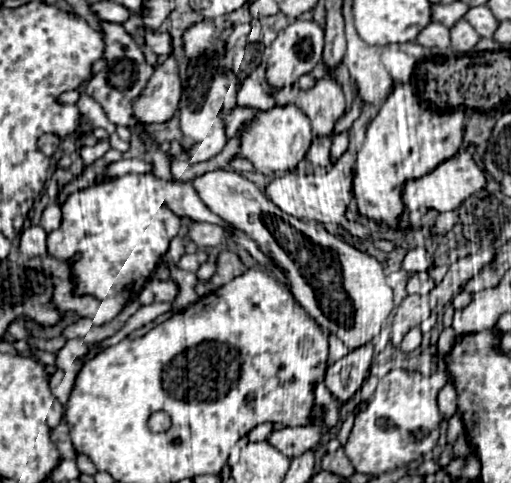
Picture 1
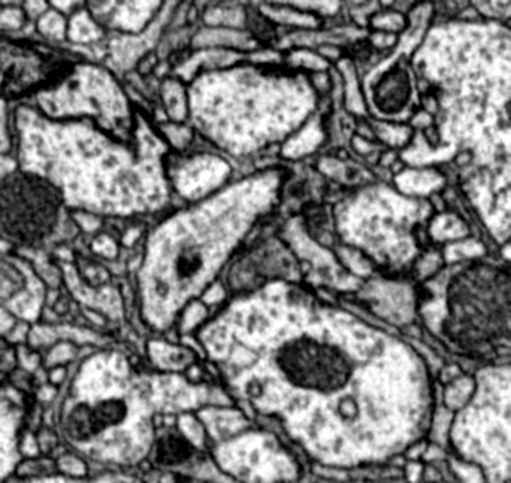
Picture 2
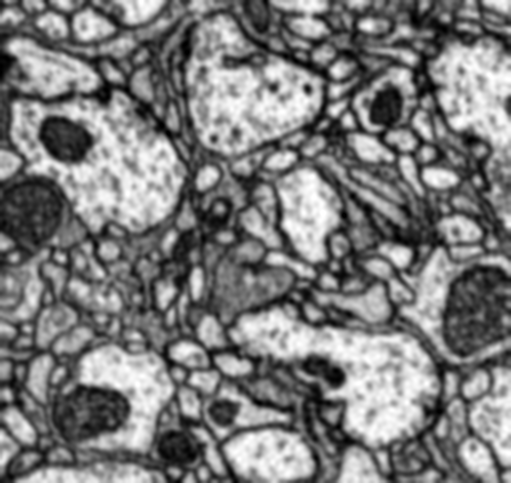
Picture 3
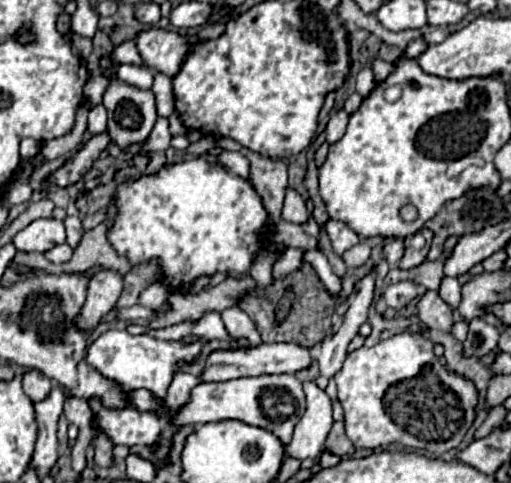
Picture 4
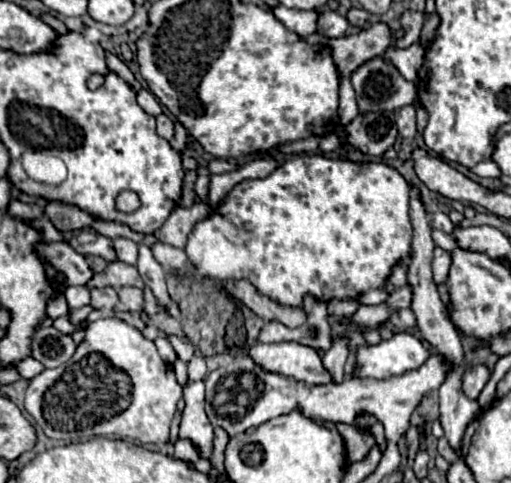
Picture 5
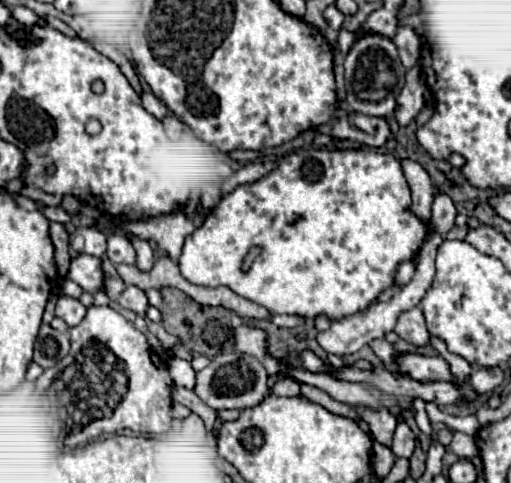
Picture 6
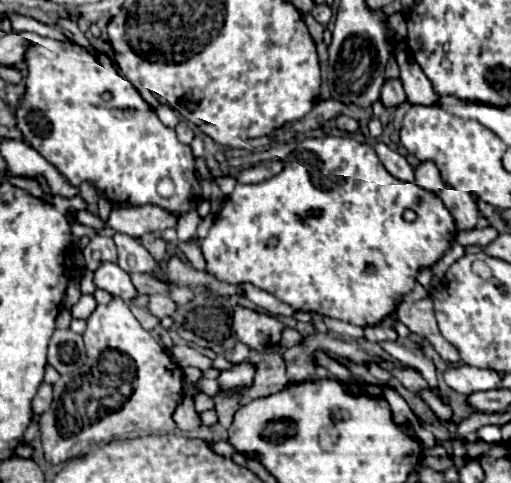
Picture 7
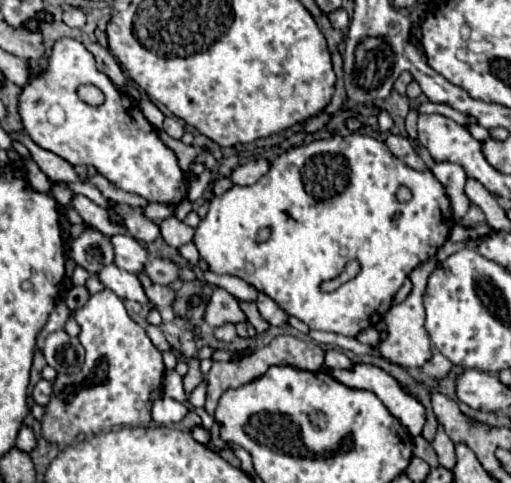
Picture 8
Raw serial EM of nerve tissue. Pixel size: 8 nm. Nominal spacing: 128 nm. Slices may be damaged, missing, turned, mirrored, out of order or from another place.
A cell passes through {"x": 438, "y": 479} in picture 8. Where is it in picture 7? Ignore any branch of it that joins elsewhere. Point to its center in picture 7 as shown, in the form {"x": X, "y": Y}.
{"x": 471, "y": 475}

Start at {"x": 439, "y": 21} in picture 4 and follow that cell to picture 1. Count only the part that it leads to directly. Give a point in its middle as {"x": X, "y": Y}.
{"x": 462, "y": 38}

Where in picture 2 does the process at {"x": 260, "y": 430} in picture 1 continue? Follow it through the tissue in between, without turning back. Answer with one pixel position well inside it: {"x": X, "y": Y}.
{"x": 110, "y": 412}

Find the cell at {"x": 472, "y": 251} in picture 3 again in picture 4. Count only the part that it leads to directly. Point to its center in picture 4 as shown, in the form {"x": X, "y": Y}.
{"x": 62, "y": 253}

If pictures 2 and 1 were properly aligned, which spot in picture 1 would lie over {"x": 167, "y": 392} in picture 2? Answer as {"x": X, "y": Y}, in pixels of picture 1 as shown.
{"x": 332, "y": 404}

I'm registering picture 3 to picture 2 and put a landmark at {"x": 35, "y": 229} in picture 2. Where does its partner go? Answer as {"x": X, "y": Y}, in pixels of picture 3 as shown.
{"x": 35, "y": 232}

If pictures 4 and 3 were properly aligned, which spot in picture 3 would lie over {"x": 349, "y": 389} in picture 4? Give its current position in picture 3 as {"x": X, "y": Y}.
{"x": 160, "y": 388}

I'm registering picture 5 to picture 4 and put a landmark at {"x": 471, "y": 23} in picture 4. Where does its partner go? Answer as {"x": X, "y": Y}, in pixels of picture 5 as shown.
{"x": 32, "y": 15}

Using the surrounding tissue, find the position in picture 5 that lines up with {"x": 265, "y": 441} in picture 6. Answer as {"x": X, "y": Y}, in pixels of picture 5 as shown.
{"x": 265, "y": 448}

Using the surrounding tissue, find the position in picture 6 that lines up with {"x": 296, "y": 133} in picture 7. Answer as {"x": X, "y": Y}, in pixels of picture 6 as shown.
{"x": 311, "y": 138}

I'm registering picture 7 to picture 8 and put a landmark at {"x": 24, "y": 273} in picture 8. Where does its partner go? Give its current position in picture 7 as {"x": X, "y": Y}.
{"x": 35, "y": 273}

